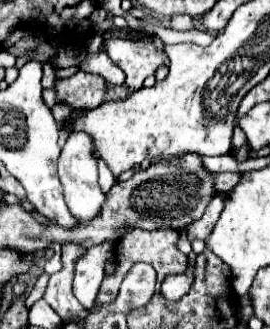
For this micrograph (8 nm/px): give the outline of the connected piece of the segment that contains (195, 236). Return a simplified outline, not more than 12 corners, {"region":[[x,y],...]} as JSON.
{"region":[[223,193],[213,197],[205,215],[187,227],[187,241],[205,241],[223,211]]}

